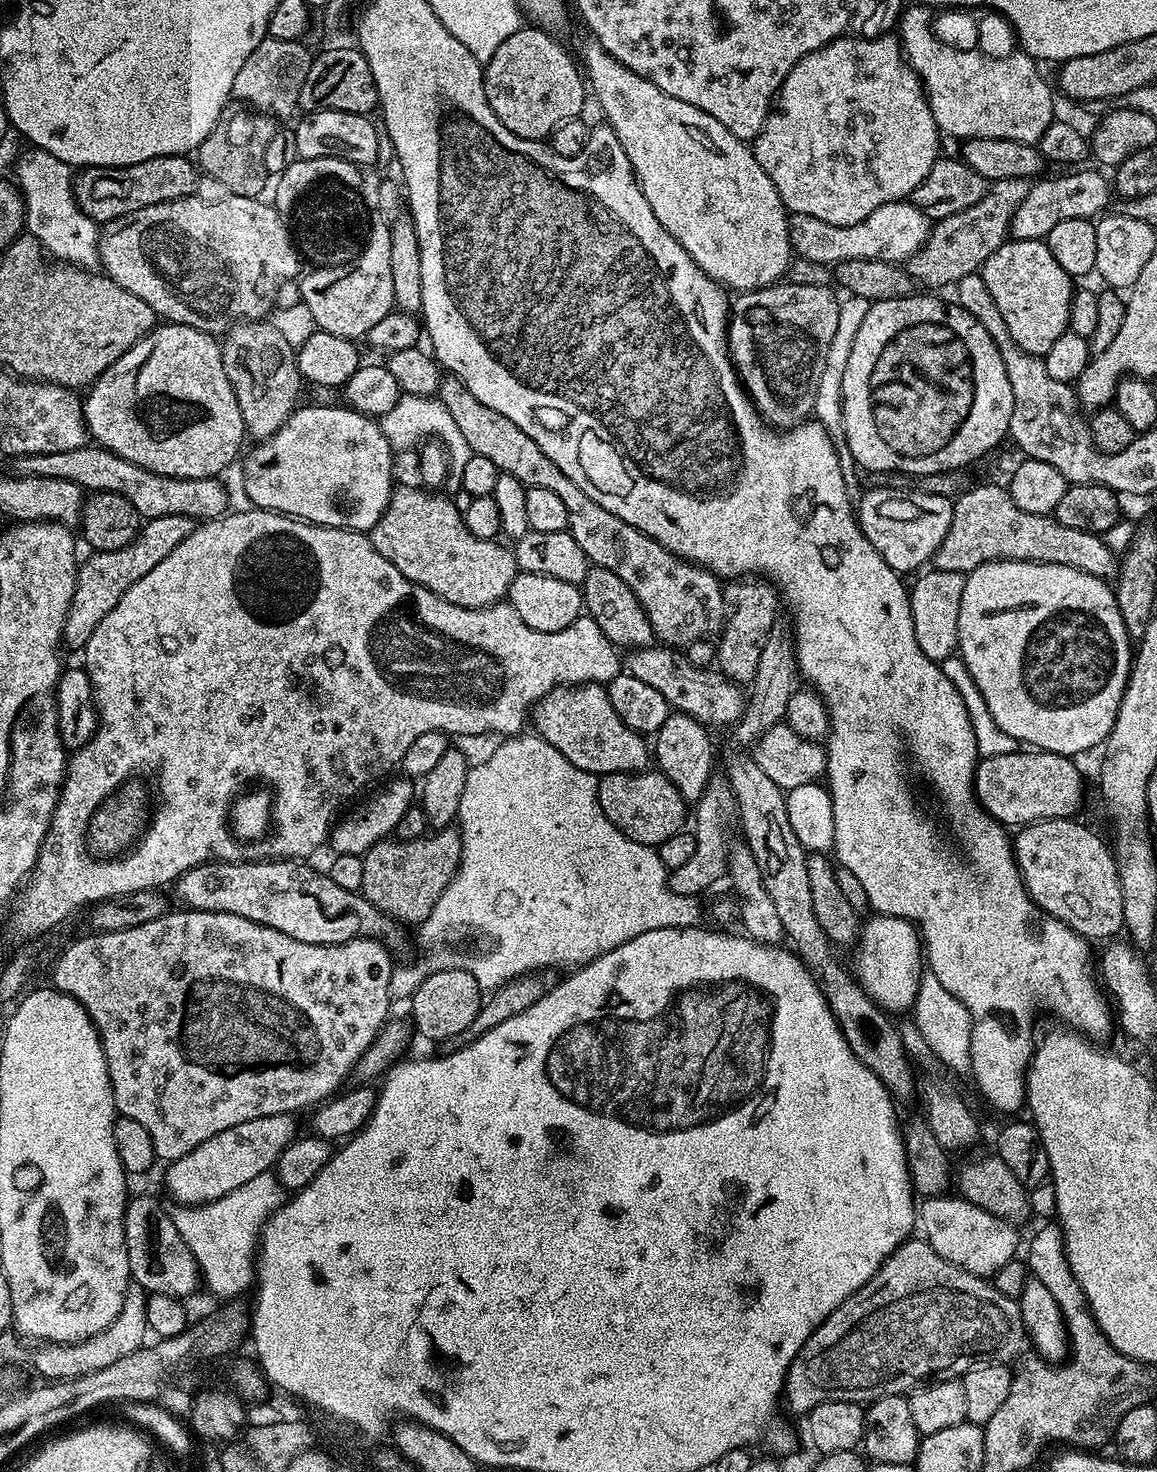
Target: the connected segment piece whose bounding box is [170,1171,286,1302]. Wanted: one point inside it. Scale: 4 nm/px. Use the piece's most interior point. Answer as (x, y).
(224, 1235)

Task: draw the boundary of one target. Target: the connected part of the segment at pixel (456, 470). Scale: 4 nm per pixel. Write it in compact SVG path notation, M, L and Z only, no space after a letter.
M401 395L394 410L379 417L378 423L382 434L386 434L386 442L390 442L390 446L394 450L412 447L415 449L429 438L435 438L441 442L447 449L448 467L451 472L446 481L446 488L449 488L447 491L453 494L461 489L459 476L462 474L462 466L466 466L466 462L470 462L470 458L473 456L470 442L466 442L462 430L458 430L454 418L450 418L450 410L446 410L446 406L436 396Z

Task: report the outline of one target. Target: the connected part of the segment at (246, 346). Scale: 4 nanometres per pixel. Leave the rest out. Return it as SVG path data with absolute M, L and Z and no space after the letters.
M267 319L246 320L237 322L228 329L222 340L220 353L226 370L226 378L230 378L230 386L234 390L234 398L238 398L238 410L242 410L242 422L245 433L249 437L262 441L272 436L286 422L286 418L298 407L296 399L300 396L302 377L296 361L296 348L291 339L284 337L284 332Z

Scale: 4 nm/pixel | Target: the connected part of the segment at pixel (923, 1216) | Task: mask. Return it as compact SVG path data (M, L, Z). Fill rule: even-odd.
M943 1194L921 1199L918 1204L918 1228L919 1231L924 1231L921 1232L923 1239L927 1240L930 1246L934 1246L934 1250L942 1254L946 1262L954 1262L954 1266L985 1278L995 1276L998 1270L1002 1270L1002 1266L1006 1266L1006 1262L1017 1259L1019 1252L1016 1251L1019 1248L1021 1251L1022 1248L1022 1240L1020 1244L1020 1236L1016 1233L1017 1225L1013 1221L1003 1220L1001 1216L987 1212L982 1206L964 1199L959 1194Z

